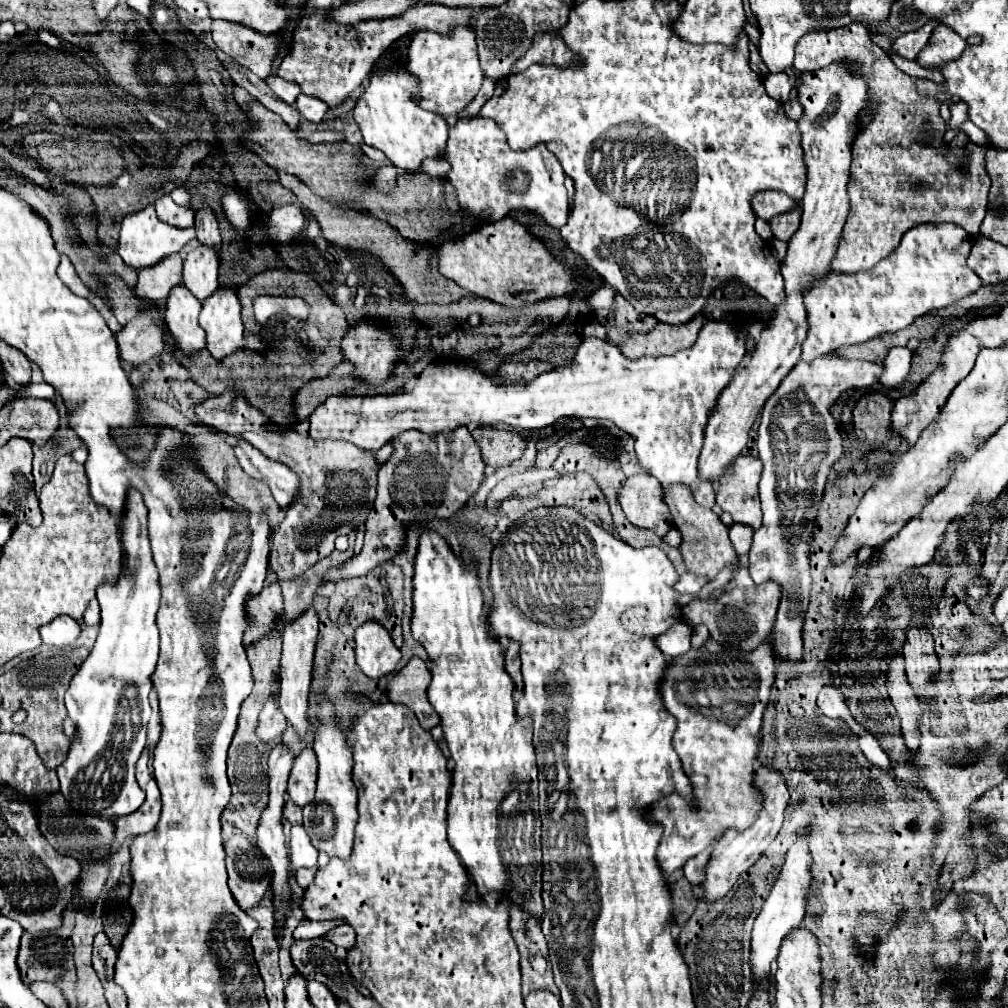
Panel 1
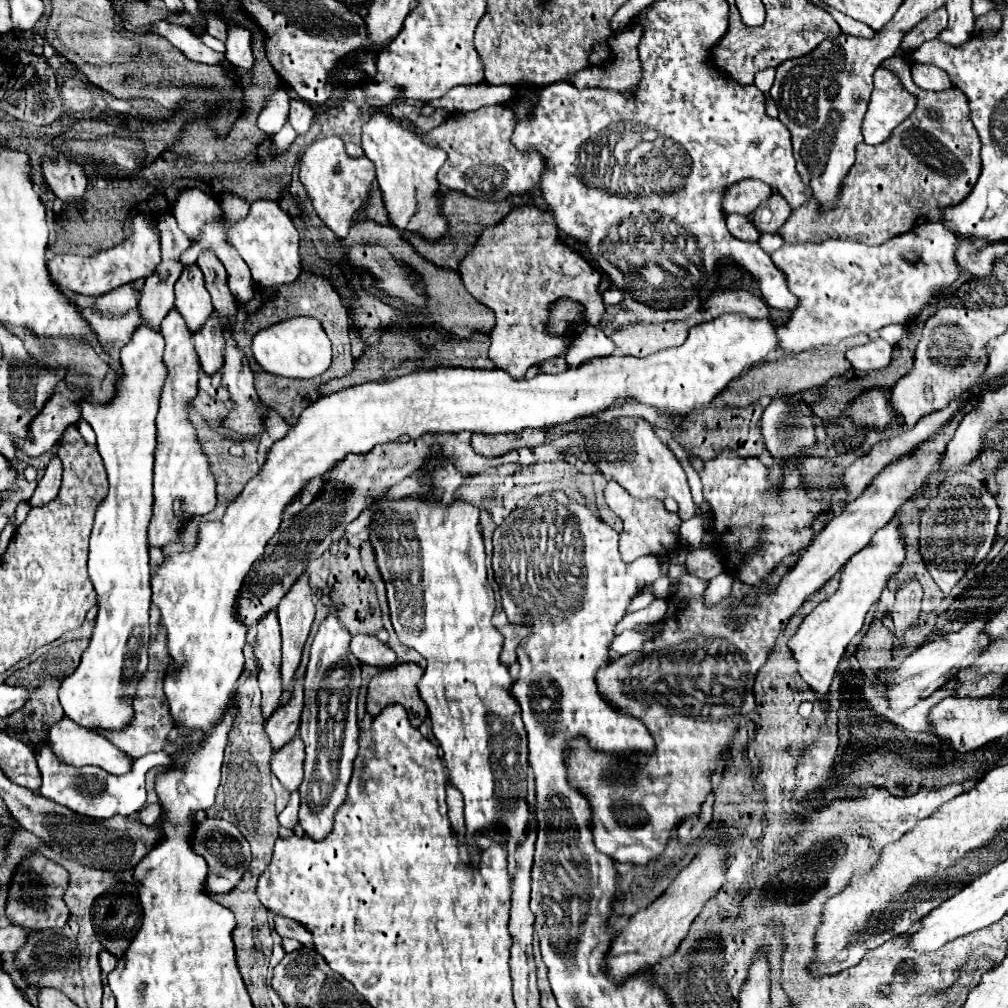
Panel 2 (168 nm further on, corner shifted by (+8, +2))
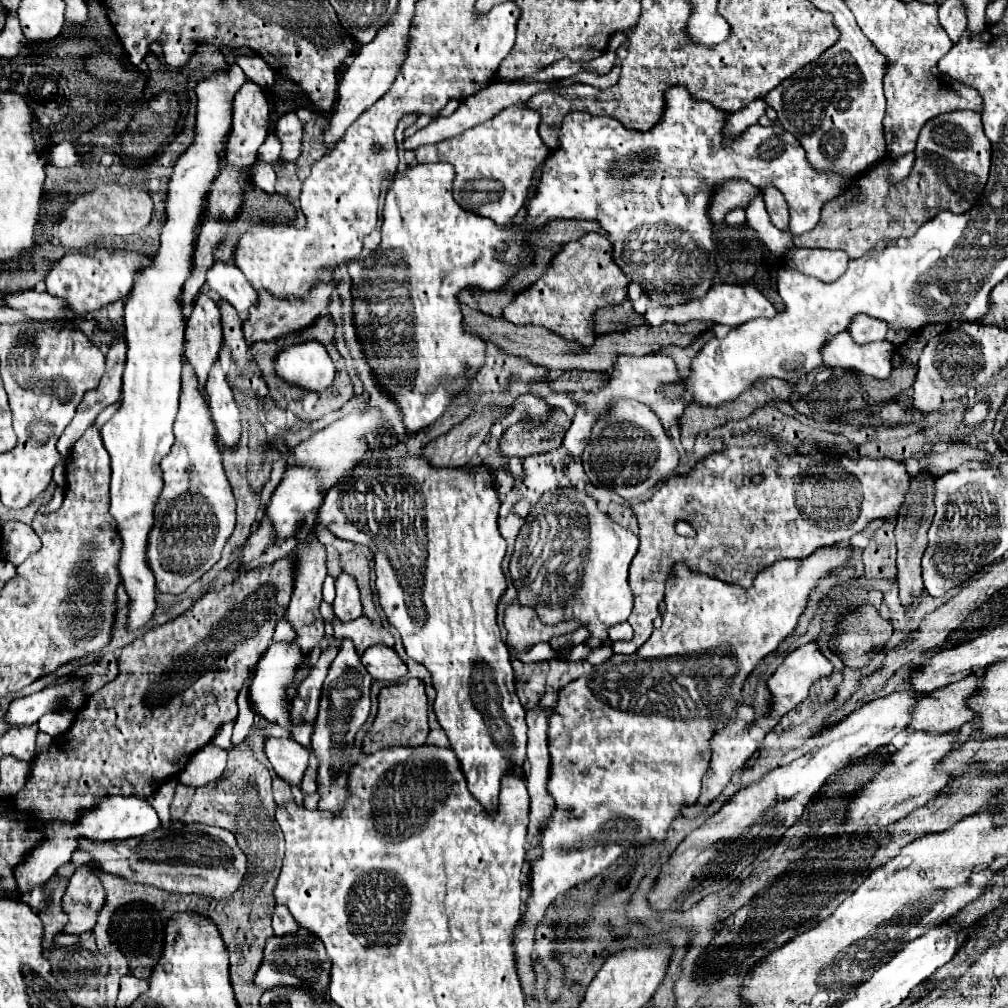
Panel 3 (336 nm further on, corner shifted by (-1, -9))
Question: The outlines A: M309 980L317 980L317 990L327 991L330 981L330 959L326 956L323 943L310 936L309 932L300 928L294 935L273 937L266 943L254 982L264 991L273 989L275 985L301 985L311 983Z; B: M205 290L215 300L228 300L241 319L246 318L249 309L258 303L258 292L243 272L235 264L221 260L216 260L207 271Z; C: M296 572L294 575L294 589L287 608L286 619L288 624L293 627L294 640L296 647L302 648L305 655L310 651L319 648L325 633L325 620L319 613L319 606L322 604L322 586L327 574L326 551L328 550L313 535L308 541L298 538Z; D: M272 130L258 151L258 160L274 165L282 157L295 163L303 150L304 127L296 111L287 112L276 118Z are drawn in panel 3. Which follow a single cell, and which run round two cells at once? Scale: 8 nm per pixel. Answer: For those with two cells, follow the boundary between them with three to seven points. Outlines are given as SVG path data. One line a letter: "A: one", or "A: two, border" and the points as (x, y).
A: one
B: one
C: one
D: two, border (272, 128), (280, 140), (280, 156)

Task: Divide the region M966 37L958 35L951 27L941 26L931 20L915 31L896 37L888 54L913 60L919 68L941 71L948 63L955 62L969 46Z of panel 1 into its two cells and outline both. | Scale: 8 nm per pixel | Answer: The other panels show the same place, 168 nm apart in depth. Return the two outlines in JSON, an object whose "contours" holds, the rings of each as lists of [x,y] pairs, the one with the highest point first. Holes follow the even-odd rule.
{"contours":[[[[931,20],[915,31],[908,31],[908,33],[896,37],[889,46],[888,54],[900,56],[906,60],[916,60],[919,51],[929,43],[932,30],[935,30],[939,25],[937,20]]],[[[936,26],[929,43],[919,51],[914,61],[919,68],[941,71],[942,67],[959,59],[969,46],[966,42],[966,37],[958,35],[951,27]]]]}

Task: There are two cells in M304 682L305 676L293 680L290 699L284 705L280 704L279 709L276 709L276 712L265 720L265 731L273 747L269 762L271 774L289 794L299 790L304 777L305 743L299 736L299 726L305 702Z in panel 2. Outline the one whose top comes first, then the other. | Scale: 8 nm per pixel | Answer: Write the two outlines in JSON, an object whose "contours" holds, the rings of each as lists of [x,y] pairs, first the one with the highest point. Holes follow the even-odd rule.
{"contours":[[[[305,676],[293,680],[292,696],[286,703],[280,704],[279,709],[265,720],[265,731],[272,744],[273,750],[282,748],[288,741],[299,734],[301,715],[304,709]]],[[[299,734],[282,748],[272,750],[270,770],[272,777],[283,785],[289,794],[299,790],[304,777],[305,743]]]]}

